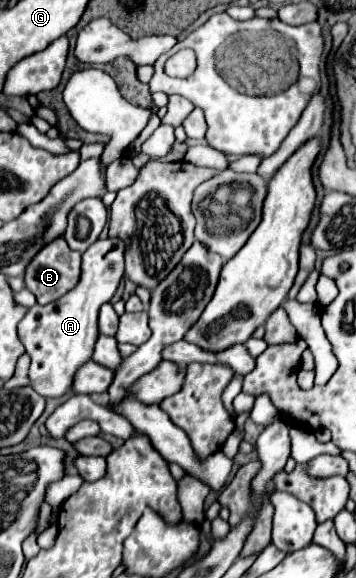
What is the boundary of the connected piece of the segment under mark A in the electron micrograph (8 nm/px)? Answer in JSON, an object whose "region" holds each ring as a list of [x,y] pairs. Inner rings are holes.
{"region":[[[104,238],[94,242],[84,254],[82,254],[82,274],[78,284],[74,286],[74,290],[70,290],[68,294],[64,294],[60,300],[56,300],[54,304],[46,304],[46,306],[32,306],[26,316],[20,320],[18,324],[18,336],[24,342],[24,348],[28,352],[28,356],[32,358],[30,364],[30,386],[44,398],[58,398],[64,396],[70,388],[72,388],[72,380],[76,370],[88,362],[92,358],[92,350],[98,338],[98,310],[102,304],[110,302],[110,298],[114,296],[120,280],[124,276],[124,242],[118,238]]]}

